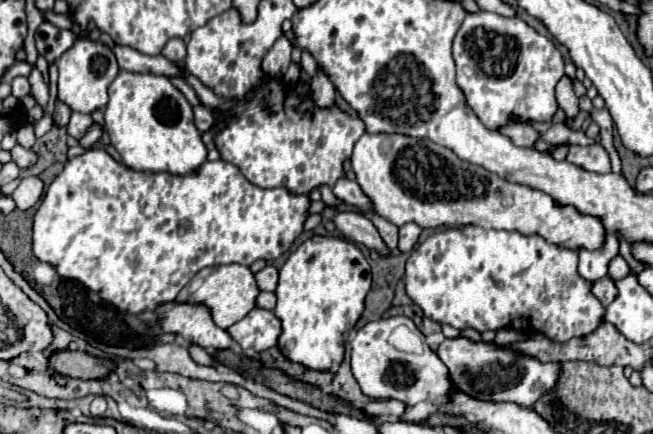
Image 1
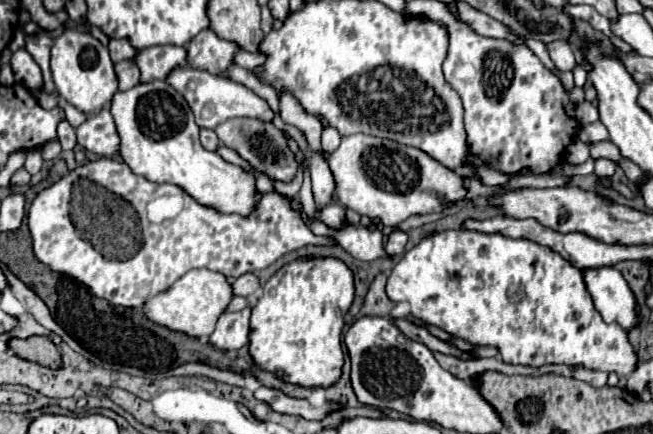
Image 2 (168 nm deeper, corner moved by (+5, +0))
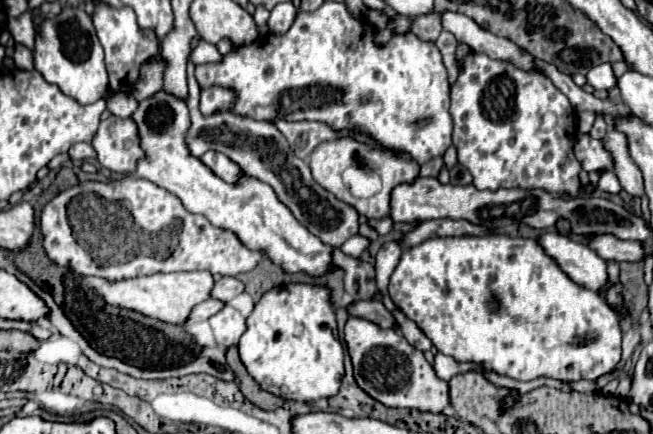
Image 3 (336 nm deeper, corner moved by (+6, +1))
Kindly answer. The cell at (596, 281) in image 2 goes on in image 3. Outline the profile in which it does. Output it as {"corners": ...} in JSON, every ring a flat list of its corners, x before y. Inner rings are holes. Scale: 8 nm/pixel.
{"corners":[[548,232,544,234,538,244,550,254,558,266,580,286,602,294,604,286,608,284,608,270,606,260,602,260,594,250,584,244,572,242,568,236]]}

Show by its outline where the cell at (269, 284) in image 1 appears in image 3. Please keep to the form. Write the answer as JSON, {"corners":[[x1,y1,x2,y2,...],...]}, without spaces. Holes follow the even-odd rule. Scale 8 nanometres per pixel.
{"corners":[[222,276,212,290,212,298,218,298,222,302,230,302,234,300,238,294,244,292,244,284,238,278,230,278,230,276]]}

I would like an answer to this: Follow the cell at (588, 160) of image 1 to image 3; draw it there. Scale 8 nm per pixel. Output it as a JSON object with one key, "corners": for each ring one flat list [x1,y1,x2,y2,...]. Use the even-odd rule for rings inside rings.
{"corners":[[600,170,598,188,604,190,604,192,610,192,610,194,618,194,622,190,620,182,618,182,618,176,612,170]]}

